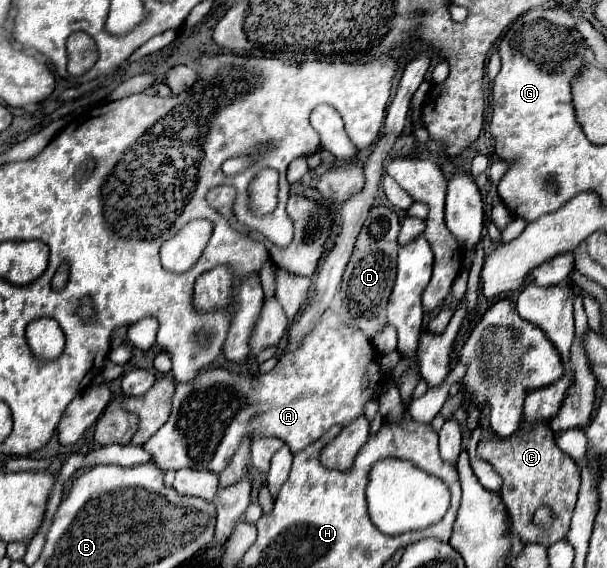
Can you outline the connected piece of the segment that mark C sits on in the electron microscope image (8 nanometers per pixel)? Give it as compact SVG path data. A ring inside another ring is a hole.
M539 422L533 426L521 424L519 432L509 438L497 438L487 430L477 446L477 458L489 462L501 476L503 484L499 494L507 506L511 528L523 544L543 542L543 546L551 546L567 536L573 508L577 502L577 492L581 486L581 468L573 458L559 450L559 446L555 444L555 436L549 430L549 422ZM541 504L547 504L555 512L551 528L543 530L531 522L535 510Z

